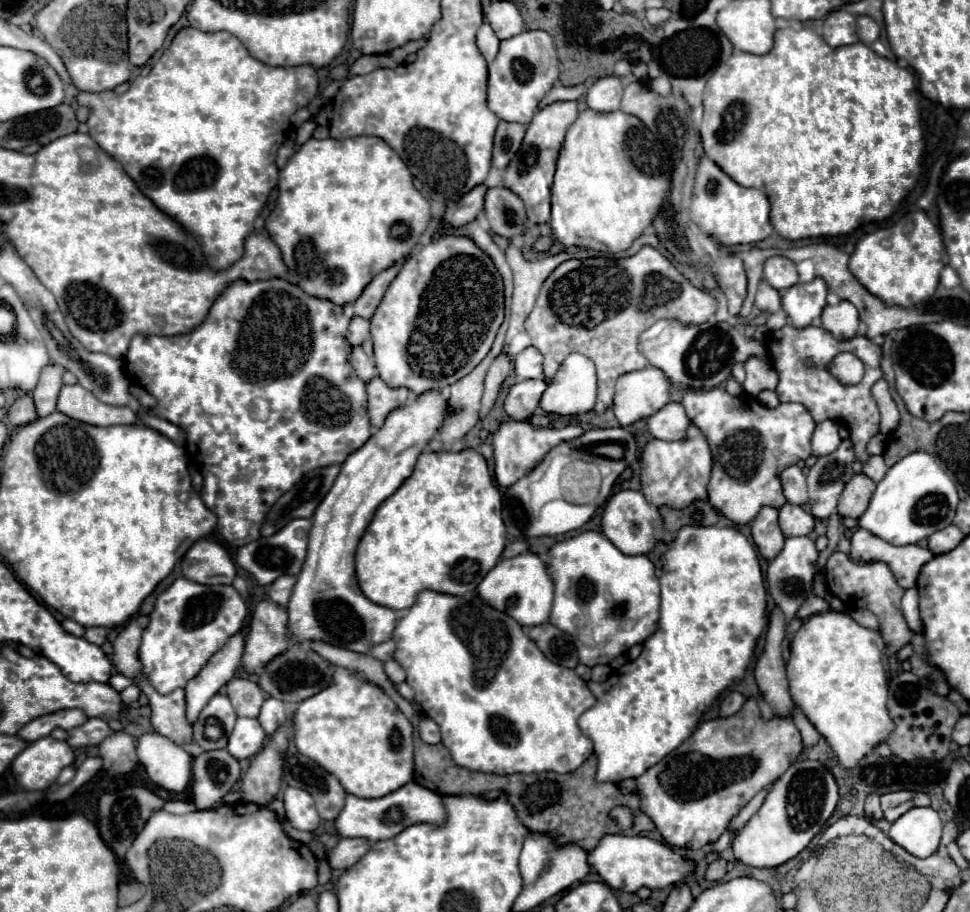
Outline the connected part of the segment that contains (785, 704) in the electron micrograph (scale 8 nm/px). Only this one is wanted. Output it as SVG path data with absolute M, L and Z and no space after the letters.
M774 607L770 613L770 623L766 631L766 645L764 645L762 655L758 657L754 677L760 687L760 693L774 707L774 713L790 717L794 709L794 701L788 693L786 665L782 657L784 637L786 637L784 613L780 611L780 607Z

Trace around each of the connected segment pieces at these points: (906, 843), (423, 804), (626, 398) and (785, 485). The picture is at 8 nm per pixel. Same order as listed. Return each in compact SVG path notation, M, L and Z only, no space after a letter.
M912 807L892 823L888 837L910 855L922 859L932 855L940 845L942 827L944 821L932 807Z
M408 783L400 787L394 793L388 793L378 799L360 799L356 795L346 795L344 809L334 819L334 829L338 837L362 837L368 841L380 841L390 839L398 835L402 829L414 825L414 823L442 823L446 817L442 799L434 791L428 791L426 787L420 787L418 783Z
M656 367L630 371L616 381L614 415L622 427L654 415L670 401L670 381Z
M798 465L786 467L780 473L784 497L794 503L794 505L806 505L808 503L808 487L806 487L806 477Z

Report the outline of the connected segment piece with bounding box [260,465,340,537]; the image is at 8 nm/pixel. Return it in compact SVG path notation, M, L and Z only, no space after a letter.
M330 465L330 467L314 469L308 475L304 475L300 483L296 483L296 487L286 491L272 505L260 527L260 535L270 537L276 531L280 531L280 527L288 525L292 519L302 519L302 517L310 519L316 507L320 505L320 501L324 499L324 495L330 491L338 473L340 473L340 465Z

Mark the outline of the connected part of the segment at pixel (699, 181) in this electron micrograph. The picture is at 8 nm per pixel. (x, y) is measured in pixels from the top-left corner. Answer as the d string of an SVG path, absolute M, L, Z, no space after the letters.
M706 157L700 159L696 181L694 181L690 219L706 235L710 235L720 245L726 245L726 247L762 241L772 233L768 213L770 213L770 203L768 203L768 197L760 189L742 187L734 179L730 179L714 161Z

